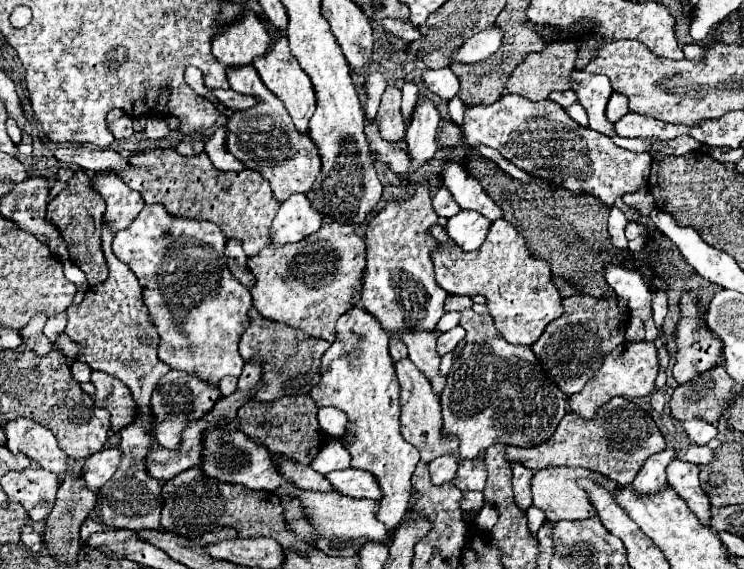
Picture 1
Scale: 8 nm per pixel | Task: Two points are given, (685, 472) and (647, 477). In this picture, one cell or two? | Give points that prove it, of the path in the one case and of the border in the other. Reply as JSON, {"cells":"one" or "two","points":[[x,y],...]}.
{"cells":"two","points":[[670,488],[669,482],[667,481],[666,468],[667,465],[669,465],[669,463],[674,458],[676,458]]}

